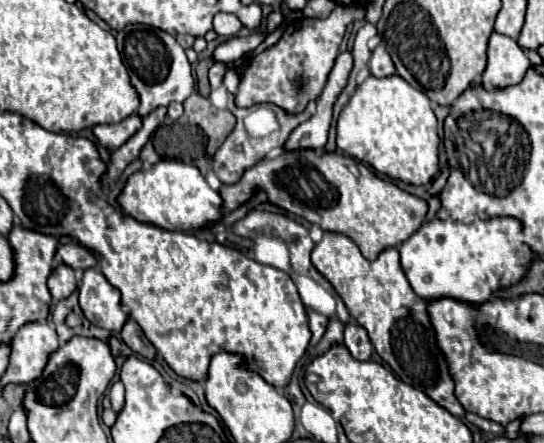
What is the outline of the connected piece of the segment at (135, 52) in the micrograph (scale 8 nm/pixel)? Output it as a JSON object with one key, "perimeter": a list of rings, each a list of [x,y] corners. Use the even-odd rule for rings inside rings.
{"perimeter":[[[135,23],[117,31],[115,39],[119,53],[123,53],[131,85],[139,93],[141,101],[137,109],[139,117],[147,117],[153,109],[157,109],[159,105],[169,105],[171,101],[183,103],[195,91],[195,81],[191,75],[191,65],[187,61],[185,49],[175,41],[173,35],[149,25]],[[163,67],[167,67],[165,77],[163,77]]]}

